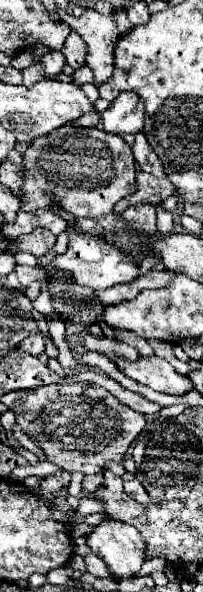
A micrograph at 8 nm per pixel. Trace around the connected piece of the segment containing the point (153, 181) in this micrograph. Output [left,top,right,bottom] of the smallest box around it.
[114,171,176,213]

